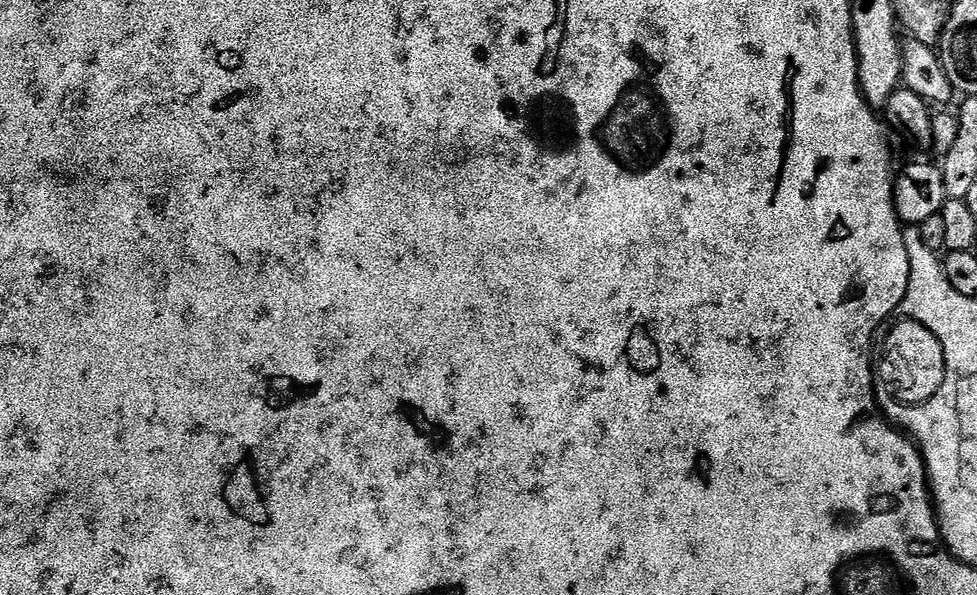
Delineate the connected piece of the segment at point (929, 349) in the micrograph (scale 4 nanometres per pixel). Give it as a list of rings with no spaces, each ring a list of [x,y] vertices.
[[[907,318],[897,321],[889,330],[884,345],[881,348],[879,345],[878,355],[874,360],[874,372],[888,372],[888,400],[896,400],[896,408],[911,410],[918,402],[916,392],[931,394],[942,387],[942,382],[946,382],[946,354],[938,338],[934,338],[934,334],[930,334],[930,330],[922,326],[922,322]]]

